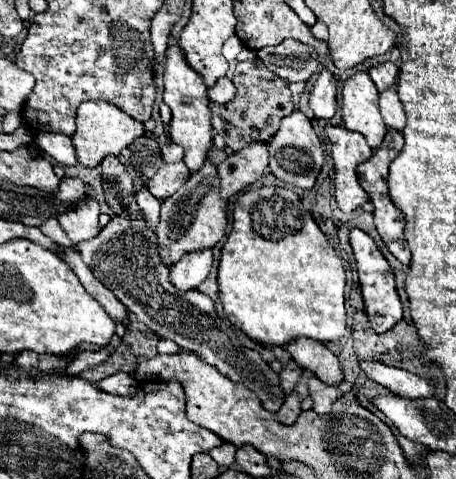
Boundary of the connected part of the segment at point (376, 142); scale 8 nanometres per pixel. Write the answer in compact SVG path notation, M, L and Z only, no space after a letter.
M355 72L343 84L341 114L347 130L363 134L373 150L381 146L387 126L379 112L379 92L367 72Z

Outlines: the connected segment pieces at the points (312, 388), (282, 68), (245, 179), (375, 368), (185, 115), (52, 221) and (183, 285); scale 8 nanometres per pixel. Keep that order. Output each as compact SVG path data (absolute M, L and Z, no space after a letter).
M315 376L309 378L307 388L309 388L309 396L313 398L313 410L315 410L317 414L327 414L327 412L331 412L331 404L341 396L335 386L325 386L325 384L323 384L321 380L317 380Z
M285 40L271 48L257 50L257 58L285 82L307 82L319 72L319 56L313 46Z
M253 142L245 150L235 152L219 166L219 194L221 200L229 200L249 184L259 180L269 164L267 144Z
M359 360L359 368L365 372L365 376L369 380L377 382L379 386L383 386L403 398L427 398L427 396L433 396L433 392L435 392L431 380L419 378L401 368L391 368L381 362L375 362L375 360L371 360L371 362Z
M171 44L167 50L167 64L165 64L165 90L163 90L163 102L171 108L173 120L169 124L169 138L183 146L189 172L197 172L203 162L209 158L209 150L213 148L213 126L211 126L211 110L209 110L209 98L207 98L207 86L203 84L203 78L189 68L185 62L181 48L177 44Z
M48 218L39 228L43 234L49 236L57 244L70 248L75 247L56 218Z
M211 250L185 254L175 266L171 266L169 280L177 290L197 290L199 284L209 276L213 264Z

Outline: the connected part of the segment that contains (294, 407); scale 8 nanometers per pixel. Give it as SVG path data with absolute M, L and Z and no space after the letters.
M291 392L291 394L285 398L281 410L277 412L277 420L279 420L281 424L287 424L287 426L289 426L289 424L293 424L293 422L297 420L299 412L301 412L301 400L299 400L297 392Z

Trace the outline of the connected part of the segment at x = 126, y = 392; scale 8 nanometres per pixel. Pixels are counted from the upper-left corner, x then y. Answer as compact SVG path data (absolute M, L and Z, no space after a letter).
M117 372L113 376L107 376L97 386L107 394L117 394L117 396L133 396L137 390L135 378L125 372Z

